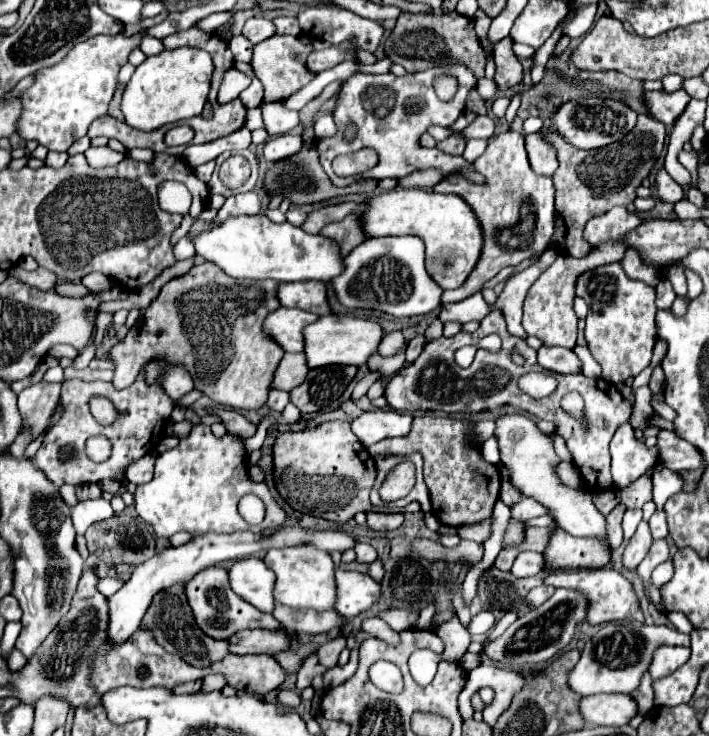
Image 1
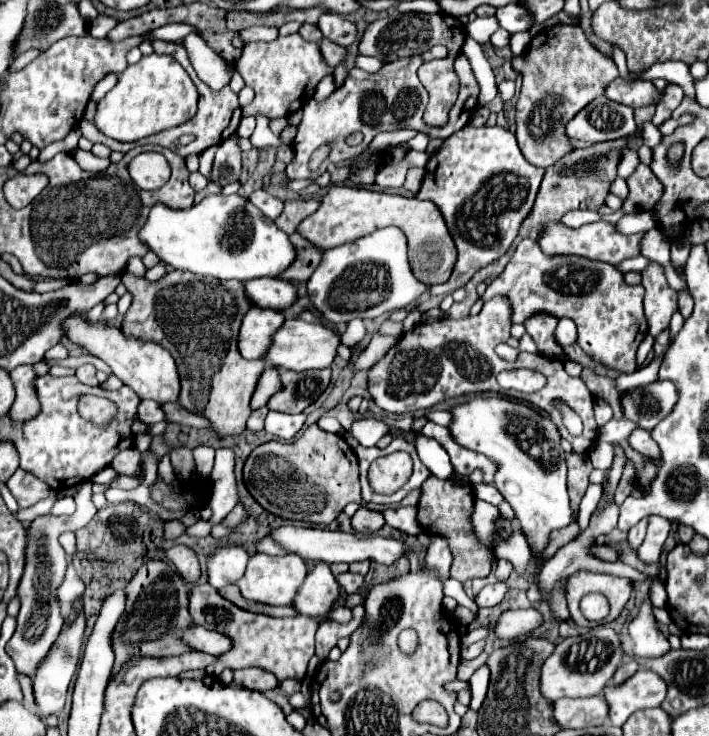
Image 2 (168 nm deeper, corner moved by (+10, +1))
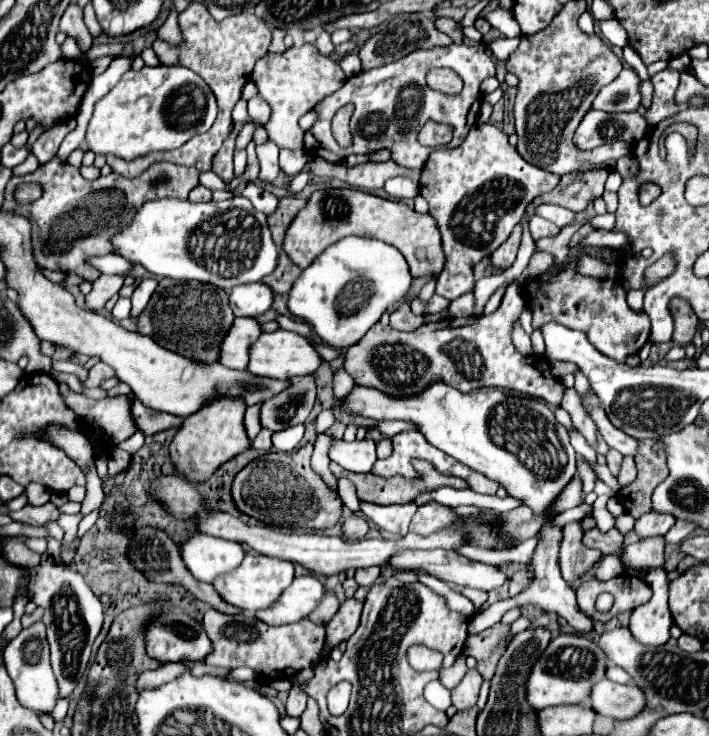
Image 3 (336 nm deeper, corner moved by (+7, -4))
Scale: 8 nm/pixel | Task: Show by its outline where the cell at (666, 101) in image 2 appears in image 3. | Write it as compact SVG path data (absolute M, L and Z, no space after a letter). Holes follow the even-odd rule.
M662 70L658 74L652 76L652 84L654 84L654 98L652 98L652 106L646 112L646 120L650 126L656 126L660 120L666 120L668 116L674 116L676 112L680 112L680 104L676 104L674 94L678 88L678 72L674 70Z

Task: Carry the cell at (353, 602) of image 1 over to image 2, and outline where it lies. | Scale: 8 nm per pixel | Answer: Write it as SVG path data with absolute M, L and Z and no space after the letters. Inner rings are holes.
M317 563L297 589L297 595L291 603L291 607L309 617L323 617L327 611L333 609L333 605L339 599L339 583L333 577L329 565Z

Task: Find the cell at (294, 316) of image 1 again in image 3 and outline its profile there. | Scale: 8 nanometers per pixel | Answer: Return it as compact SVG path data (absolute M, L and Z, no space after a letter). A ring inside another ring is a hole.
M236 318L220 346L220 364L236 370L248 368L248 348L260 338L262 326L254 318Z

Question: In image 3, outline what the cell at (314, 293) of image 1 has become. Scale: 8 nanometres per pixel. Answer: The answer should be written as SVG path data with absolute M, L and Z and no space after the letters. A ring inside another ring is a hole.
M264 282L242 284L230 292L230 304L236 316L260 316L270 310L272 302L274 292Z

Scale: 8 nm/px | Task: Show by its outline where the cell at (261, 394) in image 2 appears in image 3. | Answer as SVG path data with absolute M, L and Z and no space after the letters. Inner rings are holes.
M254 404L246 410L246 416L244 416L244 426L246 426L246 432L248 432L248 438L254 440L254 436L260 432L262 424L260 424L260 406L262 404Z

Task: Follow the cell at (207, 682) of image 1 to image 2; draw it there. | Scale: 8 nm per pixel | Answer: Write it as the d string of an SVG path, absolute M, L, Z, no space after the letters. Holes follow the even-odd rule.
M209 583L203 585L193 585L191 593L189 593L189 613L193 623L205 627L205 629L213 629L219 631L221 635L227 635L233 643L233 649L229 649L227 653L219 655L217 661L213 665L207 667L207 673L213 677L219 677L219 673L229 667L229 669L245 669L245 667L259 667L263 671L273 673L279 681L285 679L297 679L303 681L307 672L307 663L309 659L315 655L315 633L319 627L319 621L307 615L295 615L295 617L269 617L269 615L259 615L259 613L251 613L245 609L235 607L233 603L229 603L227 599L223 599L221 595L217 595L217 589L213 589Z

